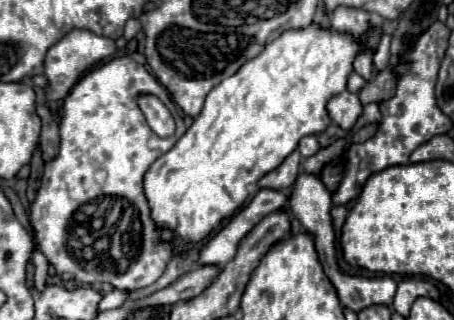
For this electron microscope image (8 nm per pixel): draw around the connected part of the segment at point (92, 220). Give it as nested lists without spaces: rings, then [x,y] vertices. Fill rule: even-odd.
[[[121,56],[91,70],[73,86],[73,90],[63,100],[59,132],[59,154],[45,164],[43,182],[29,212],[39,250],[47,256],[49,264],[55,266],[55,272],[61,280],[73,280],[77,284],[91,286],[111,282],[119,290],[139,290],[151,286],[163,274],[167,262],[173,256],[171,244],[175,242],[175,232],[153,222],[151,208],[143,192],[143,176],[149,166],[167,150],[171,150],[175,142],[187,132],[183,118],[177,114],[177,104],[171,100],[165,86],[153,74],[149,74],[143,64],[137,64],[131,56]],[[139,94],[157,96],[171,110],[177,122],[177,132],[173,136],[159,138],[151,132],[143,112],[137,106]]]

